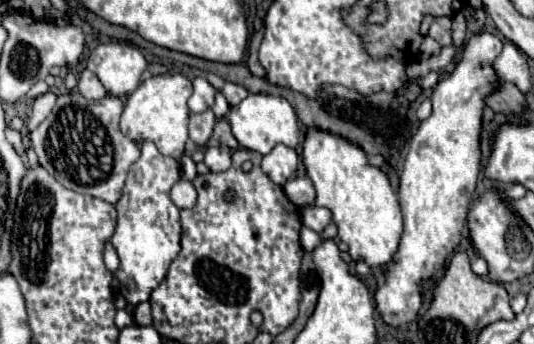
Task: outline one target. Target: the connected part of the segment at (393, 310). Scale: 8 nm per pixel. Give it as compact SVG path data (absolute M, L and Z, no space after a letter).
M481 32L471 36L463 44L461 58L451 72L447 80L441 80L431 96L433 102L433 114L421 122L419 130L411 138L409 152L403 160L401 178L399 178L399 204L403 210L403 238L399 244L399 250L395 254L395 268L385 274L385 282L375 292L375 302L381 318L391 326L405 326L411 322L419 308L421 308L421 292L419 282L421 278L433 276L447 260L447 256L453 252L453 248L459 246L461 234L467 222L469 204L475 196L477 178L481 172L481 130L483 130L483 110L485 110L485 98L493 94L501 86L501 78L497 70L493 68L493 62L503 50L503 42L499 36Z

